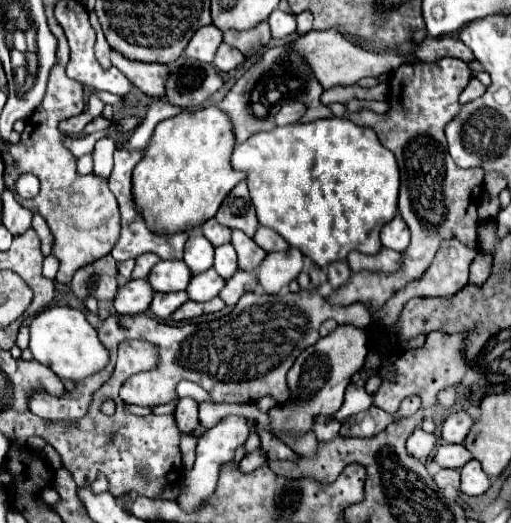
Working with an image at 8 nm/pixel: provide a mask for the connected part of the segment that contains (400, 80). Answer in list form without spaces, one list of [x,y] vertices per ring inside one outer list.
[[[445,57],[437,63],[413,63],[413,65],[401,65],[401,69],[393,71],[389,75],[389,111],[379,115],[373,113],[369,109],[359,109],[357,113],[349,115],[349,119],[357,125],[363,127],[373,127],[379,141],[393,151],[393,155],[397,157],[399,163],[399,173],[401,173],[401,189],[399,189],[399,215],[403,217],[403,221],[407,223],[409,231],[411,231],[411,243],[409,247],[403,251],[401,255],[401,267],[387,275],[387,273],[373,273],[373,271],[359,271],[353,273],[351,279],[339,287],[329,301],[337,303],[337,305],[349,305],[355,301],[361,301],[367,305],[367,309],[379,311],[381,305],[395,293],[399,291],[405,283],[419,279],[425,273],[425,267],[429,267],[429,263],[433,261],[433,255],[437,253],[437,247],[443,239],[449,237],[457,237],[463,243],[471,243],[475,245],[477,241],[477,205],[483,193],[483,169],[461,169],[453,163],[451,155],[447,153],[445,147],[445,125],[449,121],[453,121],[453,117],[459,113],[459,95],[461,91],[467,87],[471,79],[471,71],[469,65],[465,65],[463,61],[455,59],[455,57]]]

